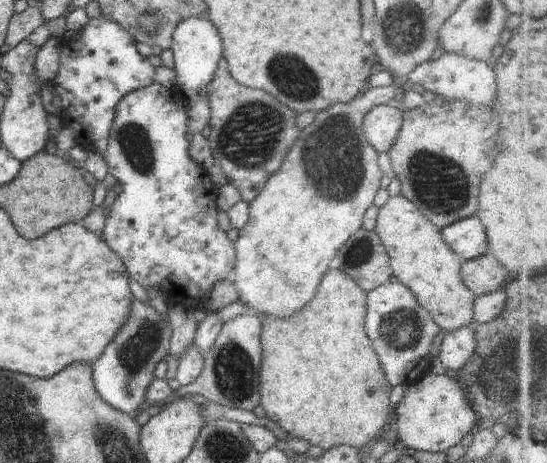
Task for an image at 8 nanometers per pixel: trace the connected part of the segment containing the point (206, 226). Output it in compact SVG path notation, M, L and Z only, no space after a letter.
M158 82L126 94L116 106L108 148L102 155L122 192L109 211L100 237L106 245L122 258L130 278L144 288L161 290L167 304L182 304L188 312L206 310L212 284L231 278L236 261L234 244L218 224L217 198L219 189L207 170L196 164L188 152L188 99L178 86L164 87Z

